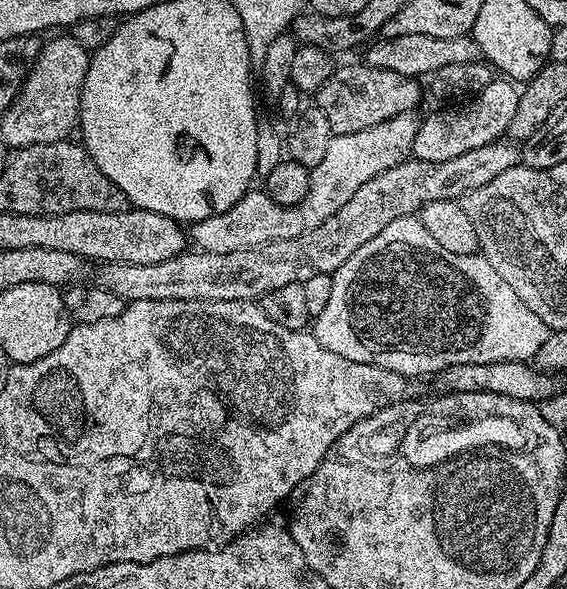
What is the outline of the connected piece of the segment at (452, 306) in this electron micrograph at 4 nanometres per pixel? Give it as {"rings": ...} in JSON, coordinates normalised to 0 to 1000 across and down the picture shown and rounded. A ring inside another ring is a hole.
{"rings":[[[735,367],[690,374],[690,380],[683,380],[683,387],[675,387],[675,394],[668,394],[668,401],[647,407],[647,414],[640,414],[640,421],[633,421],[633,428],[626,428],[626,435],[619,435],[619,441],[603,448],[586,469],[584,511],[577,514],[577,523],[570,523],[570,530],[563,530],[563,537],[549,553],[549,564],[559,572],[563,584],[570,584],[570,591],[577,591],[577,598],[591,598],[591,604],[605,604],[605,611],[626,611],[633,618],[661,618],[668,625],[704,632],[723,645],[734,645],[741,635],[769,638],[802,618],[933,615],[945,610],[951,591],[958,591],[958,584],[965,584],[972,565],[968,553],[958,550],[958,543],[951,543],[951,537],[944,537],[944,530],[937,530],[937,523],[929,523],[929,516],[922,516],[922,509],[915,509],[908,489],[901,489],[901,482],[894,482],[894,475],[887,475],[887,469],[880,469],[880,462],[873,462],[873,455],[866,455],[866,448],[857,438],[848,436],[847,430],[788,428],[788,421],[780,421],[767,407],[767,401],[760,401],[760,394],[753,394],[753,387],[746,387],[741,368]]]}

